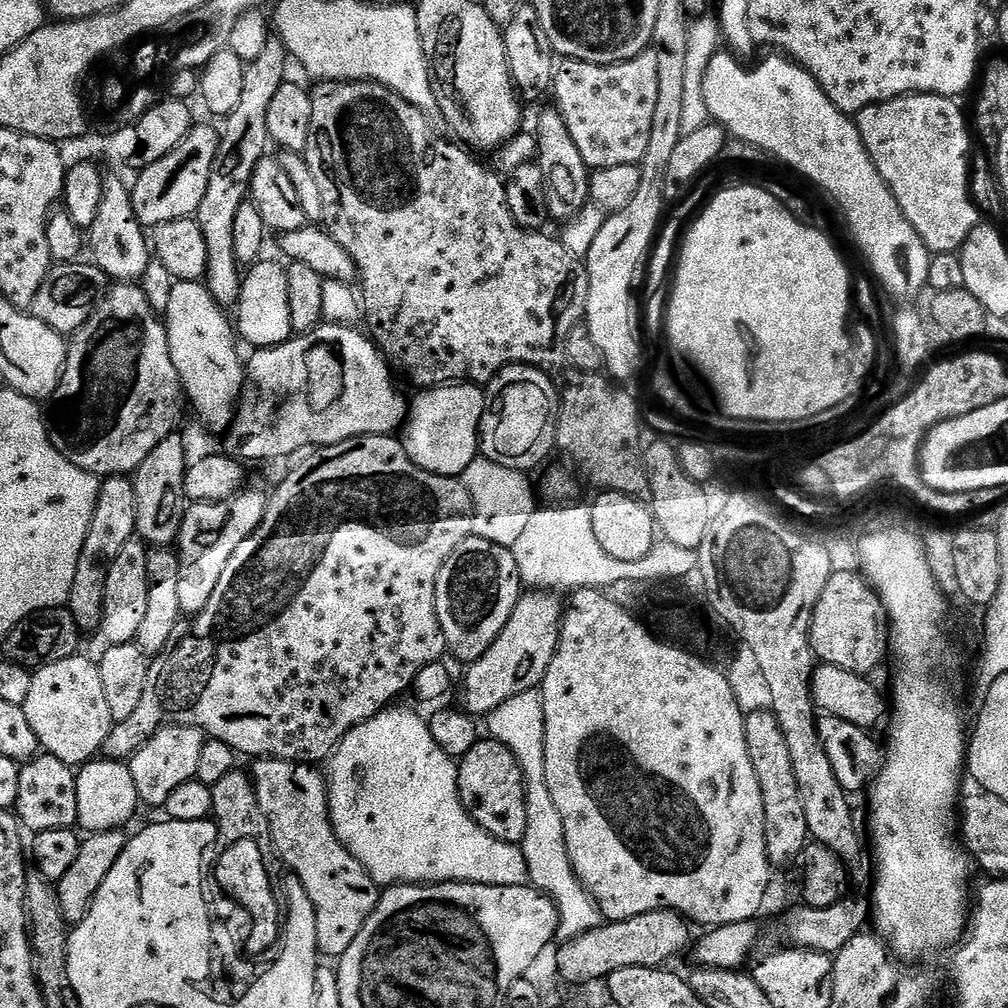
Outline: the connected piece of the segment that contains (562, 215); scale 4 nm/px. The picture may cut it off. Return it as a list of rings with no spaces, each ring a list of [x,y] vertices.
[[[557,110],[544,112],[540,116],[534,128],[537,142],[536,155],[542,174],[548,177],[548,189],[546,190],[546,202],[548,203],[548,215],[553,221],[571,221],[577,217],[589,203],[588,181],[590,169],[588,164],[578,154],[578,146],[574,146],[574,138],[570,138],[570,130],[566,128],[566,122],[562,114]]]

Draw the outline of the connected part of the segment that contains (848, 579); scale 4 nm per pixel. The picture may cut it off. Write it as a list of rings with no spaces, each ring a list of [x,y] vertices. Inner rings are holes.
[[[833,571],[816,603],[808,639],[812,641],[813,657],[820,664],[842,666],[842,670],[868,676],[889,655],[890,625],[879,594],[856,572]]]

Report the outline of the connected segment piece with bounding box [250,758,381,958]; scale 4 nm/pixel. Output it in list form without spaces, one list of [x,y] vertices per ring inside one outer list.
[[[260,758],[250,768],[252,784],[256,787],[258,804],[262,806],[262,817],[268,820],[267,835],[272,841],[275,855],[284,859],[287,871],[300,879],[306,886],[306,894],[310,894],[310,902],[314,902],[314,914],[318,918],[318,950],[321,957],[339,958],[350,950],[350,942],[358,938],[362,926],[366,926],[366,918],[374,914],[374,906],[378,906],[381,889],[370,878],[370,874],[342,846],[342,842],[332,829],[332,815],[328,813],[328,786],[326,776],[319,767],[310,764],[297,764],[294,760],[273,760]]]

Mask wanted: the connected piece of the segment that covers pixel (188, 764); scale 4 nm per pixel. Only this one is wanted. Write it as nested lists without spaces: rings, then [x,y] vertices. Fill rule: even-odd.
[[[172,722],[159,728],[154,738],[150,738],[150,742],[142,746],[142,750],[132,755],[132,759],[127,761],[127,766],[134,778],[138,798],[145,809],[147,807],[163,809],[166,798],[170,798],[170,794],[174,794],[178,786],[196,779],[198,758],[202,754],[205,739],[205,733],[200,729],[178,726]]]

